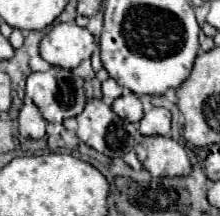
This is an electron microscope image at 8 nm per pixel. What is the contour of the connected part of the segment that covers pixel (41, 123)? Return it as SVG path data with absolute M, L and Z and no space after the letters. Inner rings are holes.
M25 97L17 121L19 121L19 133L21 133L21 137L41 139L45 135L47 121L41 117L37 105L33 105L33 101L29 101L29 97Z

